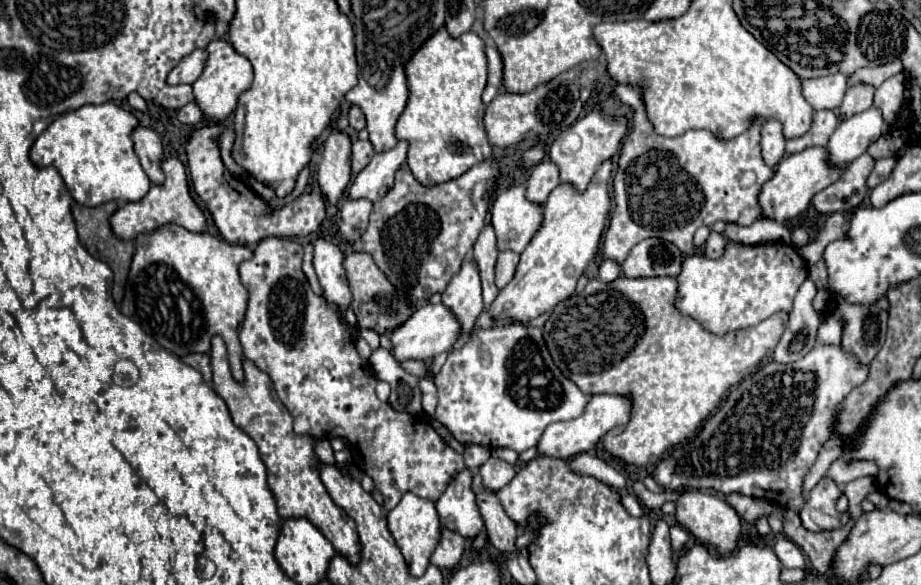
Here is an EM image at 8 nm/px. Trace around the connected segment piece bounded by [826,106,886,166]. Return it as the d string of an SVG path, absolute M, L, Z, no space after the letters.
M876 106L842 120L836 132L828 140L830 162L846 166L868 150L868 146L878 140L886 130L882 112Z

